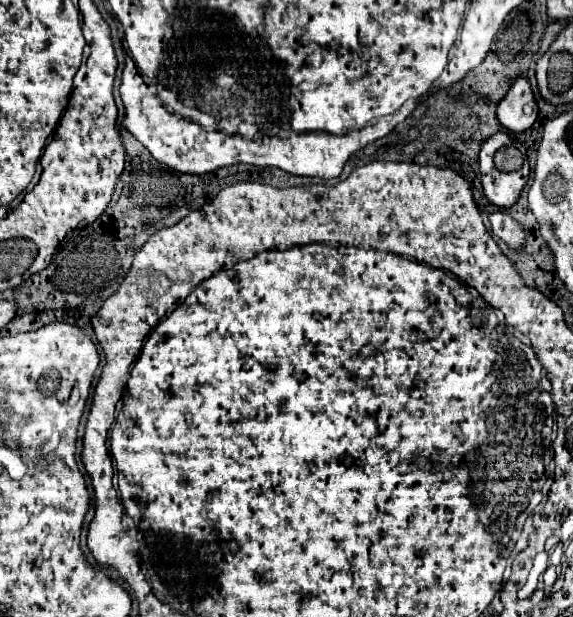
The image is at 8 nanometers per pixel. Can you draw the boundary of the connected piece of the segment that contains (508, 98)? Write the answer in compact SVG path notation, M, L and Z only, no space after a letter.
M521 74L509 88L509 92L503 96L503 100L497 106L497 118L509 132L523 132L533 126L537 120L539 106L535 102L533 90L529 80Z

